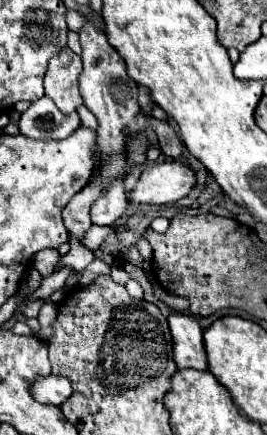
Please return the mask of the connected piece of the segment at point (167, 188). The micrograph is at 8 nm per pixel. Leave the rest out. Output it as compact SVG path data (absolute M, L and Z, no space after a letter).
M177 161L151 163L139 177L131 203L135 205L167 205L189 195L195 187L195 173L189 165Z

